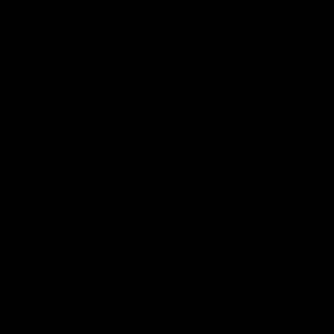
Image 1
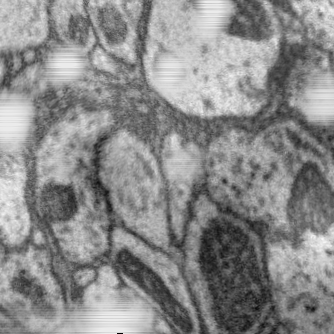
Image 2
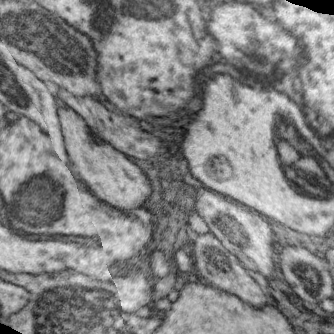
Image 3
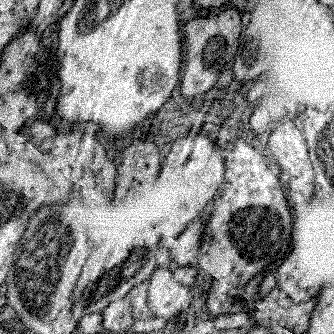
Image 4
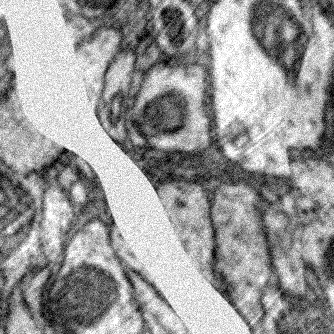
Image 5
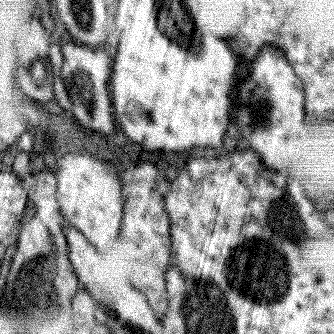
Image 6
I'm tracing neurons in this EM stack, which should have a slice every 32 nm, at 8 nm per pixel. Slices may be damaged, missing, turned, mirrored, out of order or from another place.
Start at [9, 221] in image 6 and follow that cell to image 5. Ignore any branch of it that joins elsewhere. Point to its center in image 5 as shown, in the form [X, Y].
[58, 211]

